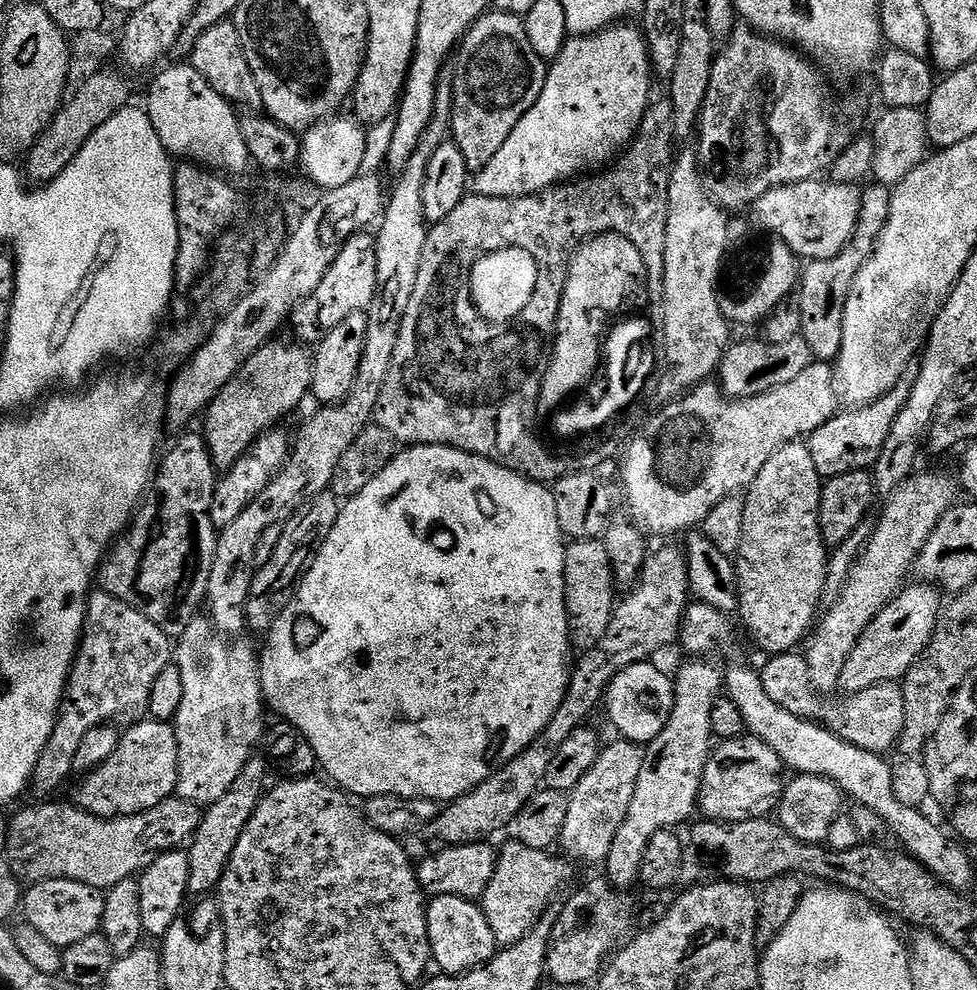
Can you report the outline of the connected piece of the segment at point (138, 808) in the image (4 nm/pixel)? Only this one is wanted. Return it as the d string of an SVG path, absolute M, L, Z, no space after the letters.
M145 718L123 733L118 750L114 750L110 759L83 777L84 785L77 790L74 800L83 811L104 820L137 816L164 800L173 799L179 769L175 727L162 720Z

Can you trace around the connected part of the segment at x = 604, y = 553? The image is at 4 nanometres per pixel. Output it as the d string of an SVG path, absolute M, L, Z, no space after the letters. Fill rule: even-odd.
M577 540L564 550L564 601L568 607L568 630L573 645L584 654L597 648L616 615L616 574L608 547L600 540Z

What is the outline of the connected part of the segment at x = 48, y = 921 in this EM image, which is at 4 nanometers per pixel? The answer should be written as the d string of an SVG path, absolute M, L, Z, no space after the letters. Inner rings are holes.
M48 880L33 883L28 893L22 897L22 915L28 919L35 935L48 941L53 949L63 950L90 938L101 931L100 923L104 917L105 893L84 885L82 882L68 880Z

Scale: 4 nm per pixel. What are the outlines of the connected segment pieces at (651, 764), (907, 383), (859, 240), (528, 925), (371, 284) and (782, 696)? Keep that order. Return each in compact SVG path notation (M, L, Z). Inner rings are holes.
M712 662L692 663L696 664L688 664L680 673L675 673L676 697L668 724L644 752L644 765L634 790L634 800L606 859L607 879L617 890L625 890L641 879L644 855L656 834L679 829L679 824L687 825L693 819L691 816L698 812L702 778L708 757L714 751L712 711L716 708L716 699L725 691L726 676L708 664Z
M902 379L894 390L887 392L880 400L875 400L873 404L867 406L856 406L848 410L852 412L841 411L807 437L808 449L821 478L846 475L848 472L860 469L868 470L875 465L886 446L886 438L890 438L894 420L908 404L912 386L911 379Z
M861 219L855 228L851 242L844 248L844 254L830 260L811 261L803 271L800 283L800 301L798 307L802 318L801 335L811 346L815 357L835 361L842 344L842 322L848 306L848 295L857 274L873 255L884 232L883 221L868 222Z
M515 838L503 849L499 849L494 878L486 886L482 897L482 907L500 946L511 946L528 937L536 924L549 911L548 903L560 892L568 868L552 856L551 851L531 848Z
M372 234L352 236L340 249L340 255L336 257L336 261L328 265L328 272L324 275L316 293L296 309L294 324L296 320L297 337L295 336L295 339L308 346L319 345L322 334L334 330L334 326L338 326L356 312L369 311L379 295L377 280L376 236Z
M800 654L773 655L769 659L772 661L760 672L766 694L770 694L772 701L782 706L782 710L790 710L790 714L805 718L816 718L820 712L823 727L829 728L835 736L842 737L847 744L867 752L888 754L891 748L893 751L899 745L904 725L904 689L899 683L874 685L860 693L845 695L844 701L832 700L820 708L821 697L812 685L807 659L803 655L796 655Z

